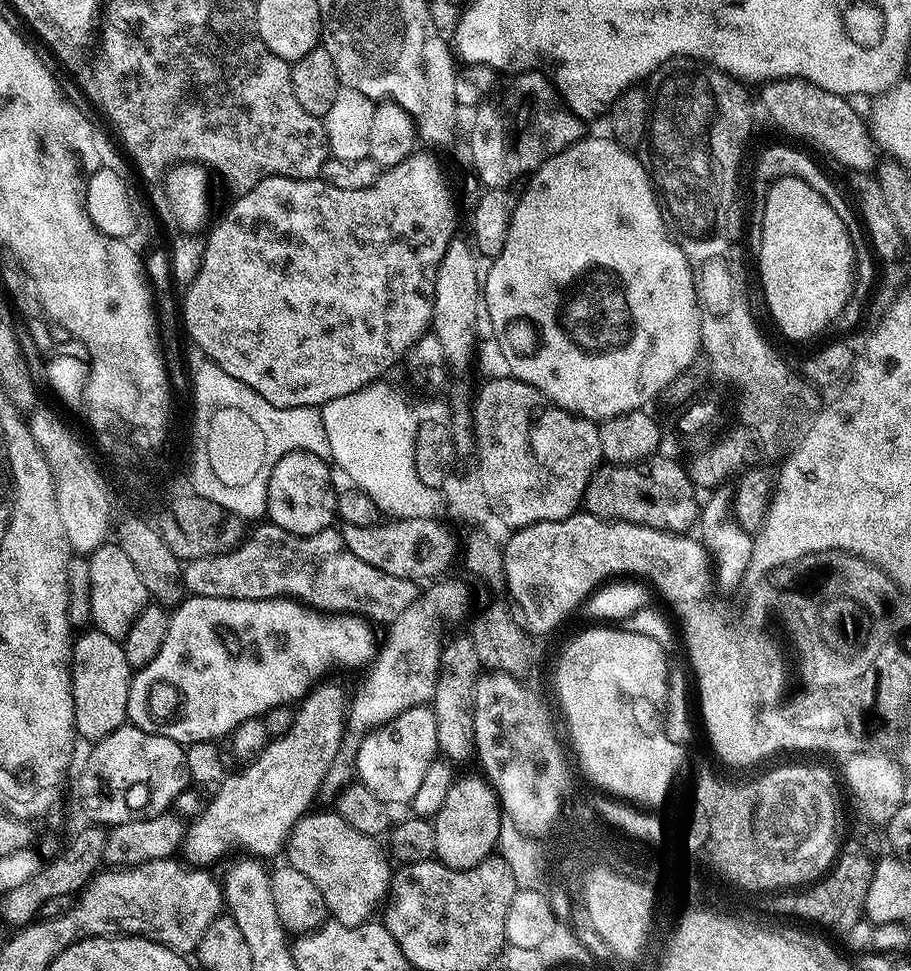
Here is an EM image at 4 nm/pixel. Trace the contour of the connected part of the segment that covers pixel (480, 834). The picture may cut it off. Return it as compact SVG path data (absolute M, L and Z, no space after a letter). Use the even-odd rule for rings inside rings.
M457 775L446 793L445 802L432 820L435 859L454 870L466 870L478 866L478 862L493 855L497 847L501 817L500 800L483 775Z

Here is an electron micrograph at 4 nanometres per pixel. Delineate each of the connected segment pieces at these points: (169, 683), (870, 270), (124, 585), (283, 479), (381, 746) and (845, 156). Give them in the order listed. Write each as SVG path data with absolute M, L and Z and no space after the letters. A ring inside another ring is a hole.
M189 595L180 600L171 609L166 630L166 642L162 642L162 650L154 654L154 658L145 668L139 669L130 682L128 698L127 723L135 728L146 730L150 734L158 734L162 738L170 738L185 746L197 744L203 740L219 741L227 737L236 727L247 720L265 716L272 708L292 706L304 699L310 689L321 679L328 664L341 664L344 668L358 668L362 664L371 665L378 651L378 636L376 638L373 625L364 620L345 620L346 622L322 622L315 615L308 613L301 605L289 600L226 600L224 598L206 598L205 596Z
M791 143L788 144L772 144L760 157L756 160L756 180L761 186L767 186L775 182L775 180L781 180L787 176L793 176L798 178L804 184L814 186L814 190L818 190L818 194L822 194L822 198L826 198L826 202L834 210L834 214L838 214L838 218L842 218L842 222L846 226L846 230L850 234L850 242L854 244L854 254L860 256L859 272L860 272L860 292L856 292L856 296L865 296L864 288L872 292L873 281L877 279L876 268L872 265L874 261L874 252L870 247L869 237L866 235L865 229L862 227L861 217L857 215L850 205L844 201L842 193L836 189L836 184L807 156L804 152L799 152L796 147Z
M107 542L94 549L87 557L90 566L90 614L95 631L110 638L123 641L130 630L134 618L150 602L149 594L141 575L134 570L134 565L127 558L116 542Z
M287 452L282 462L274 466L274 474L270 474L267 519L295 536L313 536L331 529L332 520L337 519L338 497L331 471L328 460L309 452Z
M409 707L377 728L359 737L354 755L354 772L359 783L365 784L382 802L411 804L425 777L427 767L437 759L438 726L431 707Z
M770 80L763 85L760 92L760 104L764 107L764 112L785 132L793 141L805 140L808 144L813 144L816 148L821 148L832 160L837 160L844 170L849 168L871 169L878 163L878 148L872 139L869 125L865 117L859 116L851 108L849 101L843 96L834 94L830 90L822 90L822 86L814 86L814 82L805 80Z

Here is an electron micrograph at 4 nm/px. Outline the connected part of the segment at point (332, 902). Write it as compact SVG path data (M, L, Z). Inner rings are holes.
M335 810L316 811L309 811L289 832L287 867L306 874L306 878L318 886L318 894L322 894L331 919L342 926L369 923L371 916L368 915L381 905L390 892L393 869L388 868L389 857L382 848L380 853L376 845L379 843L373 837L354 830L354 826L350 826L350 822L342 819Z

